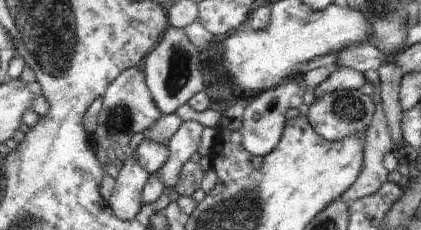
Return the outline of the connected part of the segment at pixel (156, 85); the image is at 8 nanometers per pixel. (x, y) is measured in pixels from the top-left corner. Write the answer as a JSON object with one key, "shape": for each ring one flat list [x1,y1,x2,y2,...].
{"shape":[[170,28,159,44,146,54,143,61,144,85,151,102,163,114,173,114,180,105,185,104,196,92,209,90,203,82,201,63,203,54,198,51,183,35,182,29]]}

